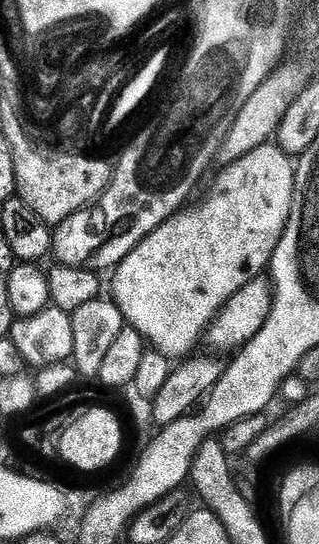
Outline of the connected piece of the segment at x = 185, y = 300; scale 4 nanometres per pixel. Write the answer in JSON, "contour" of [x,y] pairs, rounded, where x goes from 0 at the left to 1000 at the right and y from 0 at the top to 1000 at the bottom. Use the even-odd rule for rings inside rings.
{"contour":[[[840,263],[806,270],[806,278],[781,278],[781,285],[721,298],[708,307],[715,311],[693,313],[687,327],[665,336],[639,369],[527,401],[486,426],[429,447],[395,476],[354,494],[361,511],[348,517],[345,544],[408,603],[436,597],[426,607],[436,610],[448,597],[461,597],[461,590],[498,590],[486,575],[549,575],[549,583],[511,583],[511,634],[536,627],[536,634],[524,634],[524,658],[533,660],[536,642],[561,642],[561,660],[574,660],[589,654],[574,645],[574,634],[614,640],[614,632],[599,627],[549,627],[549,619],[599,619],[599,612],[636,619],[715,550],[743,542],[768,520],[815,507],[846,489],[850,471],[862,465],[868,447],[906,410],[912,382],[925,377],[931,303],[871,265]]]}

